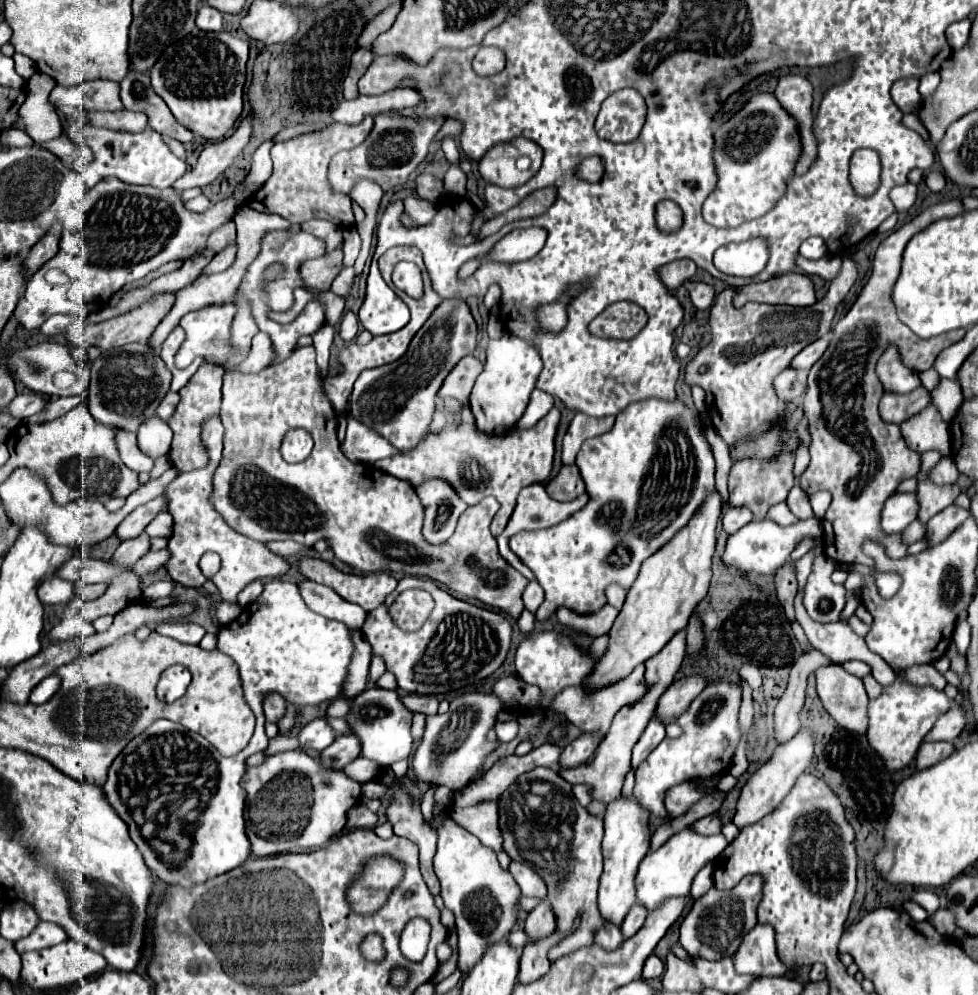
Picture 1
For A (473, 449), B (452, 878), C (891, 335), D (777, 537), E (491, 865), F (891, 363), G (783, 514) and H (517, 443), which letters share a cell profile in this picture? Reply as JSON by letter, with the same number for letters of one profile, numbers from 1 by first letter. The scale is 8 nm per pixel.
{"A":1,"B":2,"C":3,"D":4,"E":2,"F":5,"G":6,"H":1}

